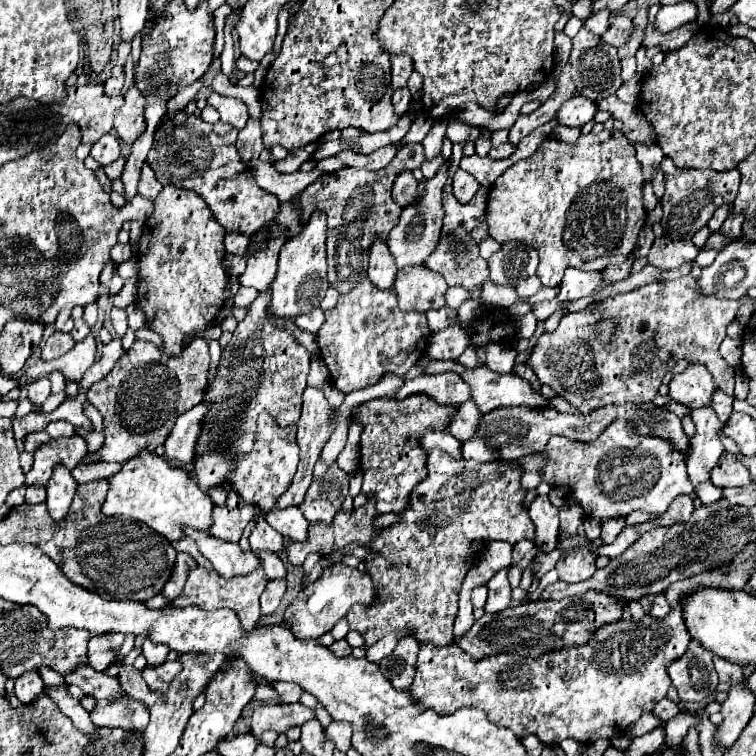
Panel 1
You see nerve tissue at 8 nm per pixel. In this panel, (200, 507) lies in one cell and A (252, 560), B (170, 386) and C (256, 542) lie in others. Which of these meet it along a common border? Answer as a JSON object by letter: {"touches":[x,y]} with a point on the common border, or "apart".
{"A":{"touches":[195,529]},"B":{"touches":[139,453]},"C":"apart"}

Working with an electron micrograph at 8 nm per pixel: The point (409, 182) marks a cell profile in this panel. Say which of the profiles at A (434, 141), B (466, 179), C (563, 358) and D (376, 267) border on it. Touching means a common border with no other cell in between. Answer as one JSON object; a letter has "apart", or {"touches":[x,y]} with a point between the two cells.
{"A":"apart","B":"apart","C":"apart","D":"apart"}

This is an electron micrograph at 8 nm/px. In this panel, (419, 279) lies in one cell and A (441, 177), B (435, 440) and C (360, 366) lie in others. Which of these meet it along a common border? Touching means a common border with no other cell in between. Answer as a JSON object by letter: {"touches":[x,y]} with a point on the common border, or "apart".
{"A":{"touches":[411,265]},"B":"apart","C":{"touches":[402,309]}}

